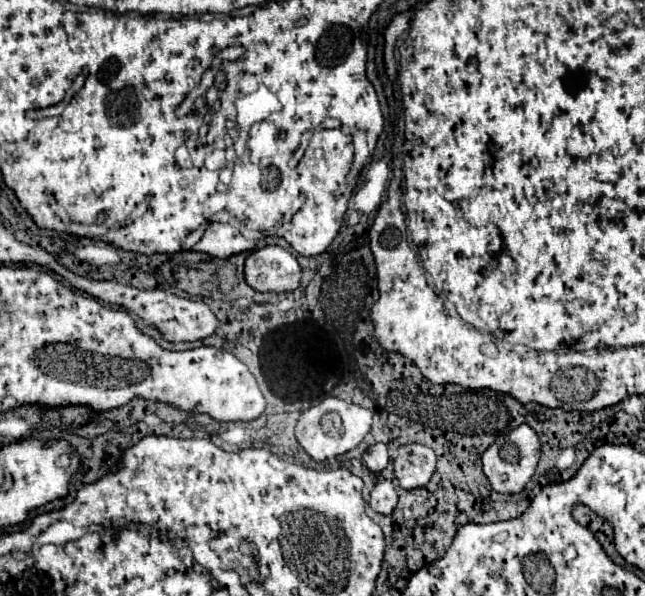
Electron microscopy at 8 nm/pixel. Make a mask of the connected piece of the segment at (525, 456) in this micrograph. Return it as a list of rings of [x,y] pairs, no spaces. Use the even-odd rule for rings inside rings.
[[[519,425],[511,433],[499,437],[485,453],[483,453],[483,471],[497,493],[521,493],[529,479],[535,473],[535,467],[541,457],[541,443],[537,433],[529,425]]]

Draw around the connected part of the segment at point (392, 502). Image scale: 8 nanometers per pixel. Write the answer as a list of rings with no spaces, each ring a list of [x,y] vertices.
[[[379,477],[375,489],[371,491],[371,501],[369,501],[371,509],[375,513],[381,513],[381,515],[391,515],[395,505],[397,505],[397,493],[395,493],[395,487],[391,481]]]

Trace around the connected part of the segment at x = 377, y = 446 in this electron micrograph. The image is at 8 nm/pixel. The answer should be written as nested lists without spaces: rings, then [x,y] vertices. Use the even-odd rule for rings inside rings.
[[[373,443],[367,447],[367,451],[363,453],[363,463],[367,465],[367,469],[375,475],[379,475],[387,463],[389,463],[389,455],[387,455],[387,445],[385,443]]]

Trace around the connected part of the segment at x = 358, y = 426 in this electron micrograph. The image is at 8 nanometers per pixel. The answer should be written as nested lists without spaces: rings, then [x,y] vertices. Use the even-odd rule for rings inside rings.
[[[329,397],[321,401],[319,405],[307,409],[301,413],[301,419],[295,427],[295,437],[299,445],[315,459],[315,461],[325,461],[329,457],[343,455],[351,449],[355,449],[369,433],[371,429],[371,411],[363,409],[351,401],[343,401],[337,397]]]

